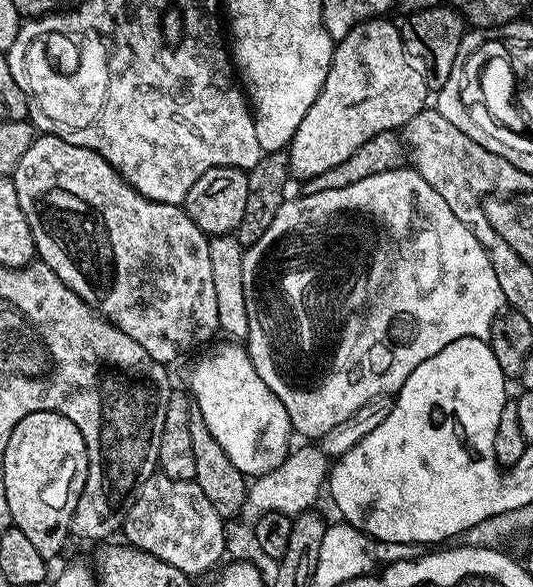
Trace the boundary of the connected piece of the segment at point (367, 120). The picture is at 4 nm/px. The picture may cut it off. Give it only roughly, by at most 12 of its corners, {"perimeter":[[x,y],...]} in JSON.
{"perimeter":[[357,23],[288,148],[316,177],[427,106],[399,24]]}

